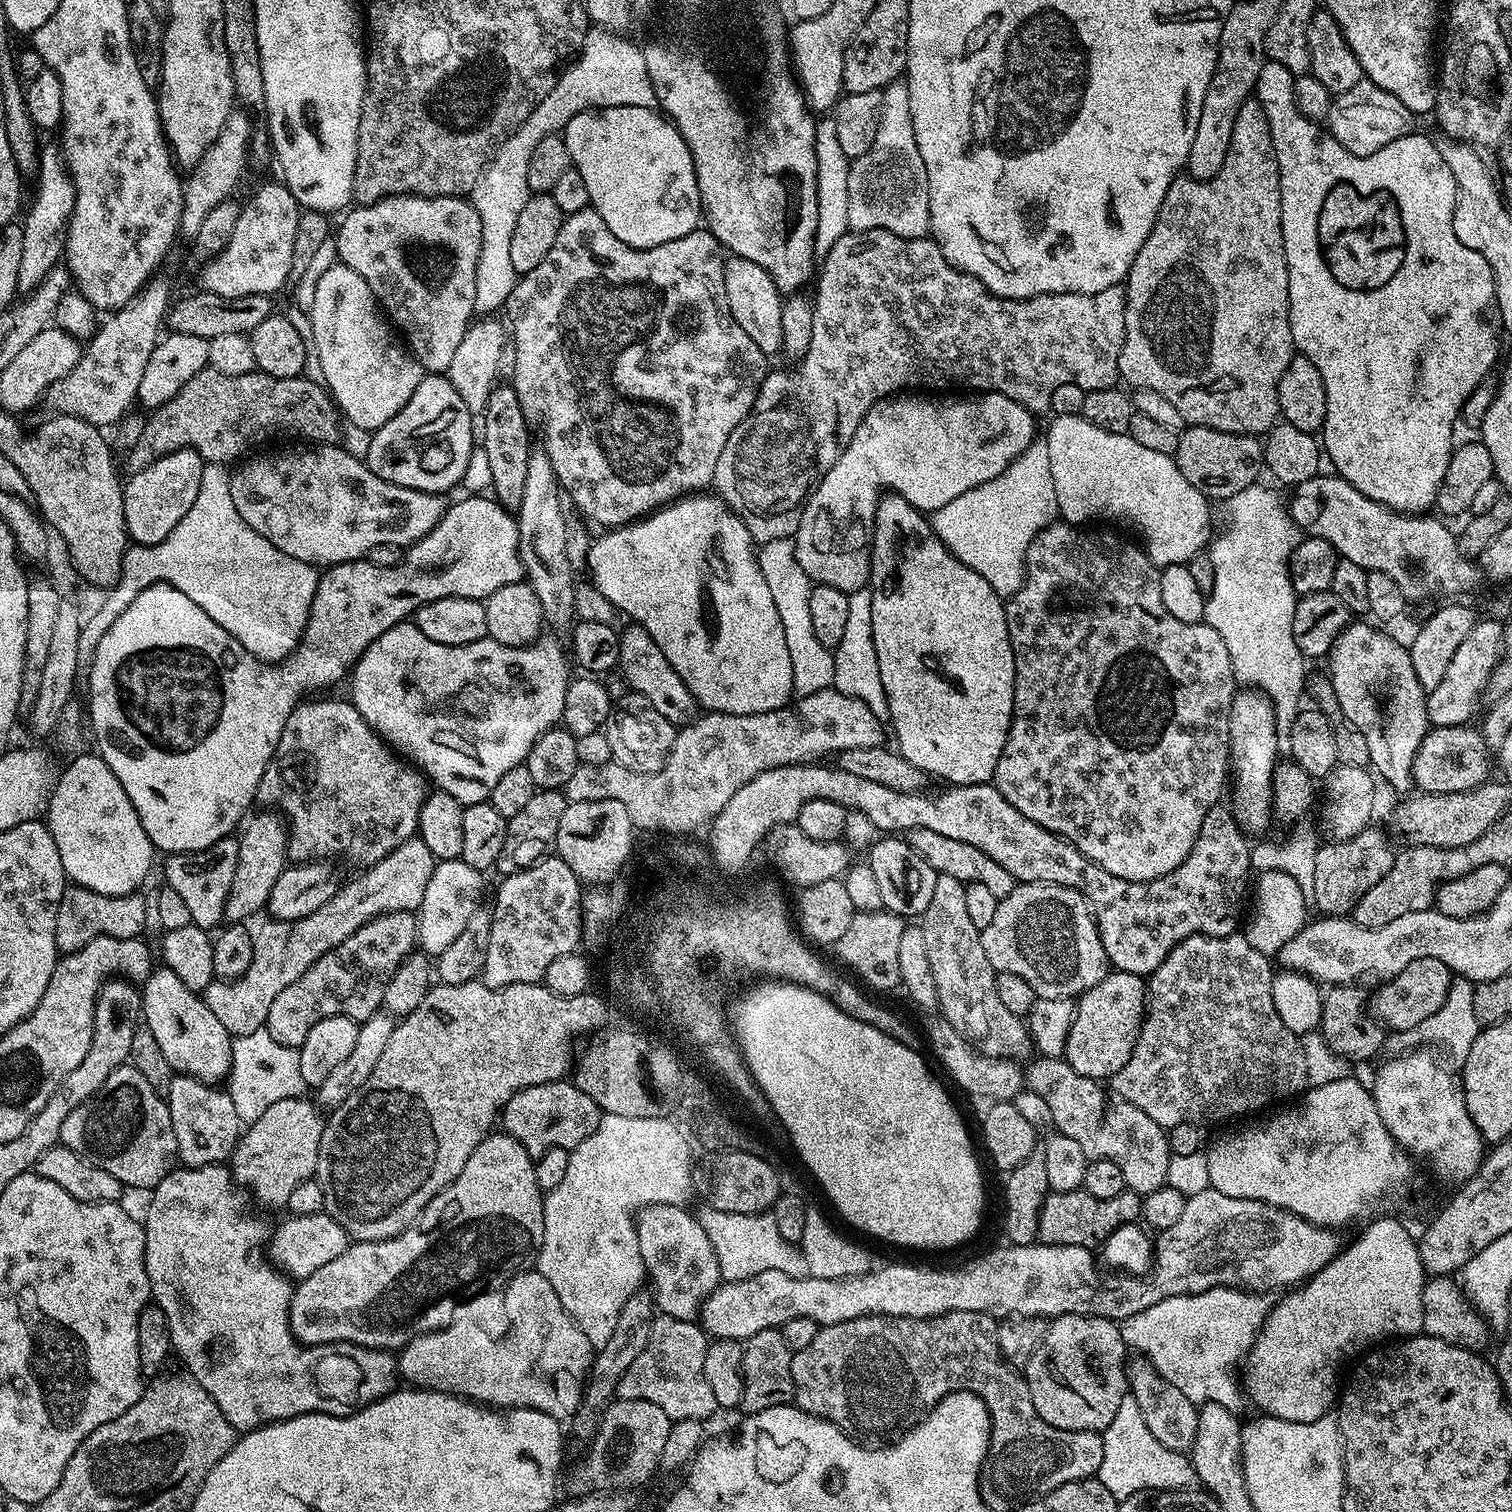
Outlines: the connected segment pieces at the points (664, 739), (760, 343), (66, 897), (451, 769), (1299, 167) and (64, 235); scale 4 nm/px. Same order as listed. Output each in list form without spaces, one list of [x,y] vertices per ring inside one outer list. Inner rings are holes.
[[[629,691],[615,701],[614,707],[604,724],[602,731],[610,744],[610,754],[615,763],[626,766],[626,770],[637,774],[647,774],[662,770],[662,766],[668,760],[670,750],[674,746],[674,738],[678,731],[677,725],[666,722],[642,694]]]
[[[729,255],[724,262],[724,285],[726,286],[726,302],[730,306],[730,314],[746,334],[750,334],[750,339],[758,350],[762,350],[765,357],[772,358],[775,352],[779,353],[782,349],[782,306],[784,300],[782,293],[774,286],[770,274],[758,266],[758,262],[750,262],[750,258]]]
[[[79,886],[65,887],[62,902],[58,902],[58,914],[54,922],[54,942],[60,954],[77,952],[99,936],[117,936],[118,938],[139,937],[144,923],[148,920],[148,904],[143,895],[107,896],[101,892],[91,892]]]
[[[415,623],[396,624],[374,638],[351,669],[350,702],[377,736],[411,761],[439,791],[458,798],[465,806],[483,804],[491,797],[494,782],[514,766],[525,763],[536,739],[547,728],[561,723],[570,683],[570,660],[565,645],[563,648],[555,635],[547,636],[525,648],[506,646],[491,638],[446,646],[426,638]]]
[[[1265,59],[1258,74],[1254,98],[1260,103],[1262,110],[1266,110],[1266,122],[1270,122],[1270,138],[1274,138],[1274,154],[1278,158],[1282,190],[1282,242],[1286,246],[1286,262],[1290,274],[1288,317],[1292,343],[1299,355],[1310,358],[1310,362],[1318,366],[1318,374],[1322,374],[1322,386],[1326,386],[1326,422],[1322,429],[1322,448],[1327,459],[1328,456],[1332,459],[1332,464],[1336,467],[1333,469],[1339,476],[1350,482],[1354,490],[1366,494],[1366,498],[1385,504],[1395,512],[1424,514],[1435,505],[1438,486],[1452,457],[1452,431],[1456,424],[1458,428],[1460,408],[1474,386],[1483,382],[1491,373],[1488,371],[1492,367],[1495,369],[1501,359],[1502,325],[1498,298],[1494,294],[1492,271],[1486,258],[1482,258],[1478,250],[1467,248],[1465,244],[1458,242],[1454,234],[1454,185],[1450,166],[1442,162],[1442,154],[1435,139],[1432,141],[1428,136],[1413,134],[1398,138],[1390,142],[1390,146],[1382,146],[1382,150],[1369,156],[1350,154],[1332,135],[1325,134],[1317,121],[1300,113],[1294,98],[1295,81],[1296,77],[1290,70],[1286,70],[1286,66]]]
[[[45,147],[40,154],[38,171],[35,173],[36,198],[28,208],[28,217],[22,220],[24,233],[22,234],[22,262],[18,266],[17,293],[27,294],[32,292],[50,274],[52,268],[57,267],[65,259],[64,247],[68,241],[68,223],[74,210],[74,182],[68,177],[68,169],[64,166],[64,157],[55,147]]]

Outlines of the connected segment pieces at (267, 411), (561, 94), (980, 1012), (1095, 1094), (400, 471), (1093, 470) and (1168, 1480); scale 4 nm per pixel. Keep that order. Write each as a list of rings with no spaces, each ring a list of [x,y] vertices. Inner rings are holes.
[[[205,366],[201,372],[194,374],[194,378],[190,378],[190,382],[186,382],[186,386],[182,386],[182,390],[178,390],[178,394],[174,394],[174,398],[170,398],[170,402],[161,404],[147,417],[142,438],[126,455],[127,471],[146,470],[146,466],[158,462],[158,458],[183,448],[192,448],[205,458],[218,457],[219,463],[228,466],[231,460],[239,461],[245,454],[251,453],[255,444],[268,444],[271,440],[296,440],[292,442],[311,442],[313,445],[336,444],[341,436],[342,413],[323,383],[310,381],[304,375],[274,378],[259,370],[250,374],[222,374]]]
[[[596,30],[583,41],[578,55],[561,71],[556,79],[556,85],[534,106],[534,110],[518,126],[518,130],[512,136],[504,139],[504,143],[496,149],[480,181],[472,187],[470,202],[474,210],[478,210],[478,218],[482,218],[482,250],[478,262],[478,274],[476,275],[476,312],[480,314],[495,313],[495,308],[503,309],[510,298],[510,290],[514,290],[518,274],[514,265],[510,263],[510,238],[514,238],[514,226],[518,222],[518,214],[522,214],[522,206],[526,206],[530,195],[526,182],[526,170],[530,170],[530,154],[534,154],[534,146],[542,142],[542,138],[559,133],[574,118],[574,114],[585,112],[587,108],[609,108],[610,106],[646,106],[656,108],[656,95],[654,86],[650,82],[650,74],[646,70],[643,51],[635,48],[628,40],[623,40],[623,35],[613,34],[608,30]]]
[[[950,874],[937,875],[934,898],[930,898],[920,924],[937,987],[938,1012],[981,1056],[1020,1058],[1030,1048],[1028,1026],[998,999],[997,971],[990,966],[990,958],[982,950],[980,929],[974,926],[966,910],[964,886],[958,878],[950,878]]]
[[[1040,1056],[1026,1068],[1026,1084],[1034,1094],[1042,1094],[1050,1114],[1054,1114],[1057,1133],[1074,1138],[1082,1146],[1088,1158],[1109,1160],[1122,1170],[1127,1191],[1137,1192],[1141,1198],[1165,1187],[1172,1151],[1168,1148],[1165,1128],[1150,1114],[1142,1114],[1138,1106],[1127,1102],[1115,1102],[1104,1112],[1104,1092],[1099,1083],[1074,1070],[1067,1060],[1058,1056]]]
[[[428,374],[425,375],[422,382],[418,382],[418,390],[414,390],[414,394],[410,394],[410,402],[406,402],[406,406],[402,406],[402,410],[398,414],[394,414],[394,418],[390,418],[390,422],[386,422],[380,428],[375,429],[371,433],[372,441],[370,442],[369,454],[366,459],[368,469],[378,478],[382,478],[386,482],[390,482],[394,486],[406,486],[410,490],[418,490],[419,492],[434,492],[437,494],[448,494],[452,487],[459,485],[466,474],[466,464],[470,462],[470,454],[474,447],[474,432],[472,436],[472,422],[474,416],[468,412],[465,402],[458,396],[458,392],[454,390],[454,386],[449,382],[447,375],[444,374]]]
[[[1053,415],[1051,419],[1046,433],[1050,450],[1050,475],[1054,477],[1058,516],[1063,523],[1084,526],[1089,523],[1087,520],[1113,520],[1116,524],[1125,524],[1140,535],[1139,543],[1159,569],[1171,564],[1187,564],[1209,547],[1214,536],[1212,512],[1208,509],[1210,501],[1207,496],[1194,490],[1186,478],[1182,478],[1182,470],[1178,470],[1172,456],[1149,450],[1147,446],[1134,442],[1130,435],[1098,430],[1098,426],[1081,415]]]
[[[1132,1395],[1124,1397],[1122,1406],[1118,1406],[1118,1414],[1114,1414],[1114,1422],[1110,1422],[1102,1435],[1104,1445],[1098,1479],[1106,1490],[1110,1490],[1110,1494],[1114,1494],[1117,1502],[1135,1492],[1161,1492],[1167,1488],[1188,1490],[1197,1483],[1191,1459],[1183,1452],[1162,1446],[1162,1442],[1158,1442],[1158,1438],[1146,1430],[1146,1422],[1142,1422],[1138,1402],[1134,1402]]]

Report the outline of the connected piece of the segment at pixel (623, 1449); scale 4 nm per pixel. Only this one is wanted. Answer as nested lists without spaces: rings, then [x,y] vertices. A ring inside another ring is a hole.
[[[613,1399],[600,1414],[596,1424],[596,1433],[587,1441],[588,1449],[584,1457],[572,1468],[568,1476],[568,1488],[573,1497],[589,1496],[591,1492],[626,1492],[639,1489],[639,1484],[644,1484],[660,1468],[662,1450],[666,1446],[666,1438],[670,1435],[674,1421],[667,1416],[654,1402],[641,1400]]]

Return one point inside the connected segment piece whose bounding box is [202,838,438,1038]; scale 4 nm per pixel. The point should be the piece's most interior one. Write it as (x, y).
(283, 950)

